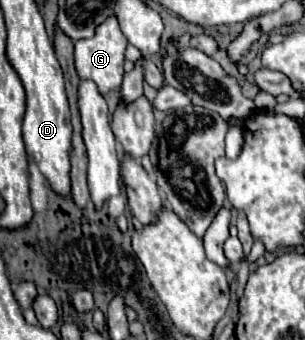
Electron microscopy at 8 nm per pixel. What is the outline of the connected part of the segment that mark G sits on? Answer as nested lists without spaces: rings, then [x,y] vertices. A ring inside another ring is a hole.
[[[110,16],[110,20],[106,20],[106,24],[102,24],[102,28],[98,28],[94,38],[78,40],[74,44],[74,64],[76,64],[76,72],[78,72],[80,80],[96,82],[100,94],[108,94],[112,90],[118,90],[122,84],[122,76],[124,76],[122,64],[124,64],[126,46],[128,46],[128,40],[122,34],[116,16]]]

